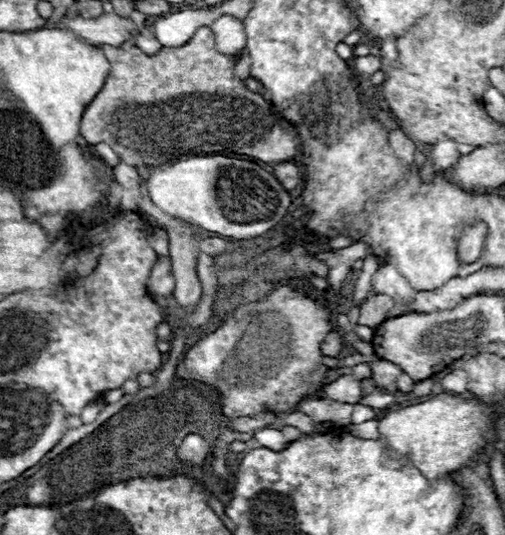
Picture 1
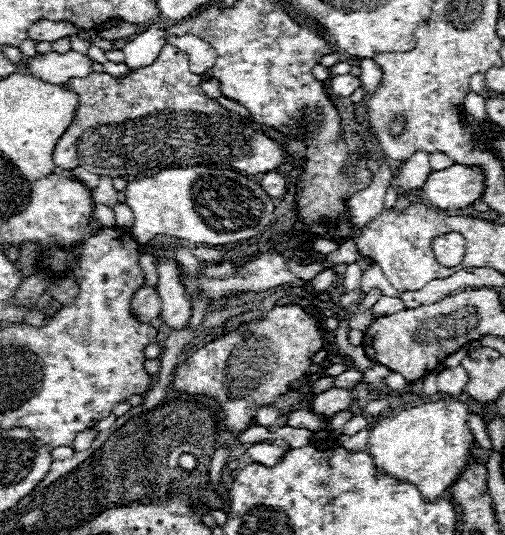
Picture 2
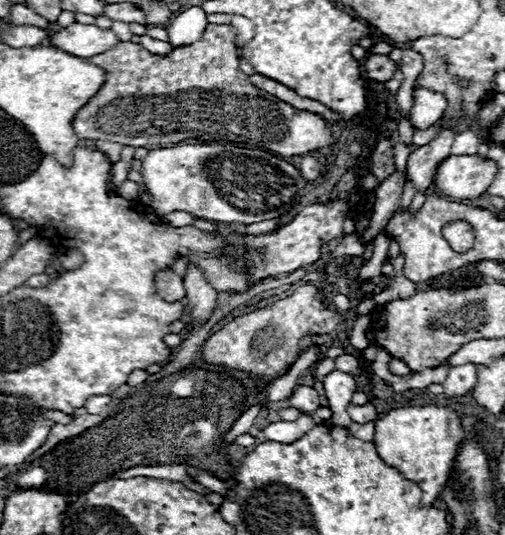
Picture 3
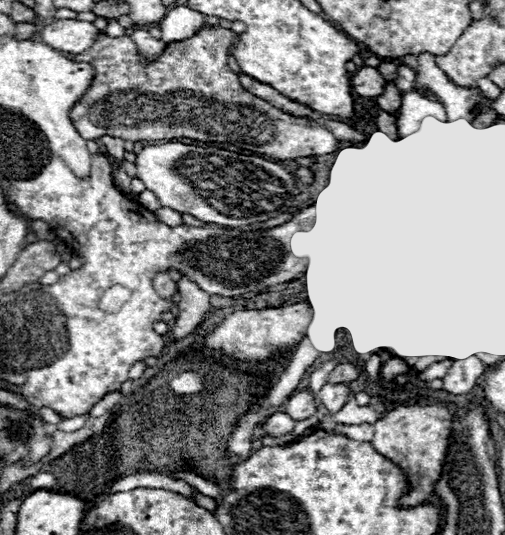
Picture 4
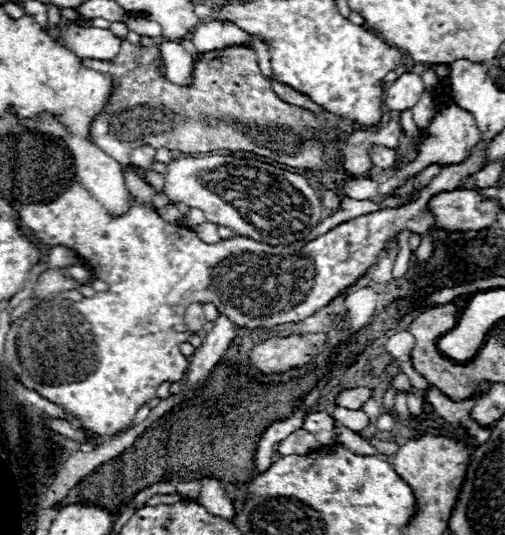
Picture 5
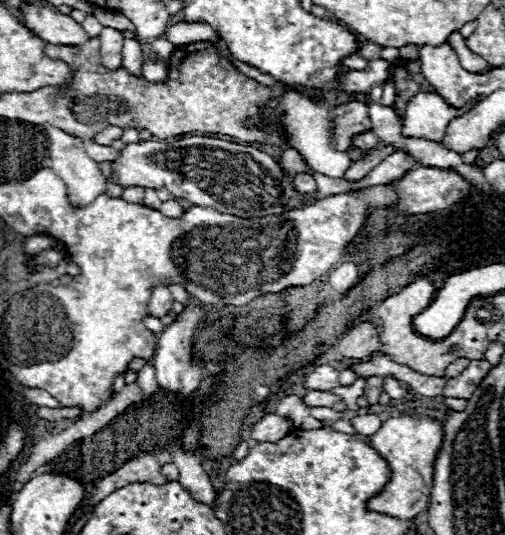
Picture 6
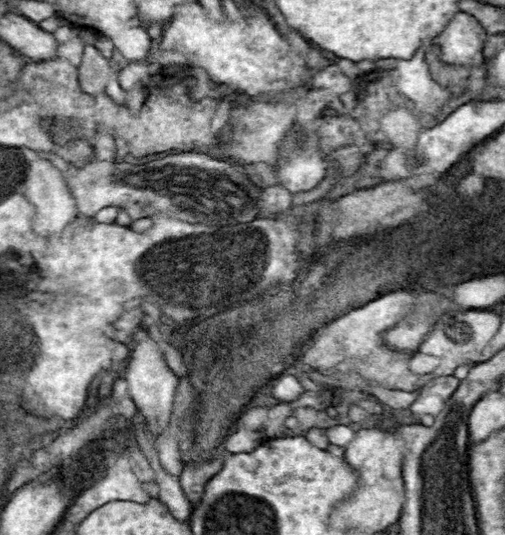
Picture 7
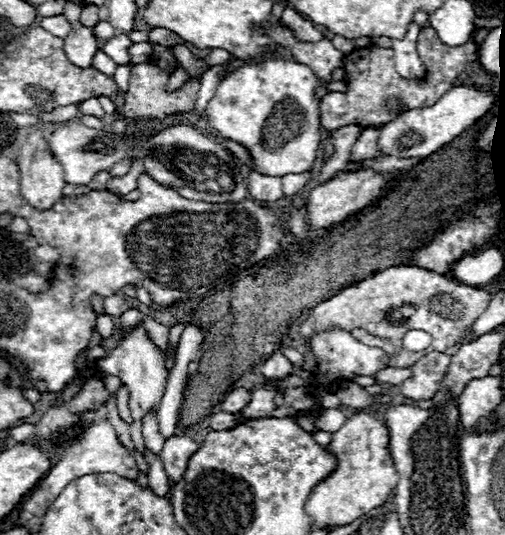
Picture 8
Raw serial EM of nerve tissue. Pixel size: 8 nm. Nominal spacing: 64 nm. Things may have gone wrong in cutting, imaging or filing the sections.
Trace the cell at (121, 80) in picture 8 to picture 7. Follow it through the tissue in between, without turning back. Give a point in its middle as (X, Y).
(137, 98)

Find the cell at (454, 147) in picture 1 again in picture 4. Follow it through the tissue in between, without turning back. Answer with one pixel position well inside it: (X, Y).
(462, 104)

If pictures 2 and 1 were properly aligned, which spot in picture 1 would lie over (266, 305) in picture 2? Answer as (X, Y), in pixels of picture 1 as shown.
(277, 296)

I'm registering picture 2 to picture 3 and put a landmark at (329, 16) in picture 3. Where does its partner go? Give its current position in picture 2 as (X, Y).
(289, 38)

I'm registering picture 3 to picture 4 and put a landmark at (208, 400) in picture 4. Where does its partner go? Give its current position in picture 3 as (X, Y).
(213, 399)

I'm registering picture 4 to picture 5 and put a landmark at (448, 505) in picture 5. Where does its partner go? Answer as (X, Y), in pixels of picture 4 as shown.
(427, 474)

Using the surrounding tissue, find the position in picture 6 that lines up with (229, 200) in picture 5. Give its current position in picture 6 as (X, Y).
(194, 179)

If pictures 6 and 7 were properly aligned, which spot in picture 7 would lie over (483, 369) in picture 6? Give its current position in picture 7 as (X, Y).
(452, 385)

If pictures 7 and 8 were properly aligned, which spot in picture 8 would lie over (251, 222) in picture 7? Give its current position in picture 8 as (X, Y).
(242, 204)

